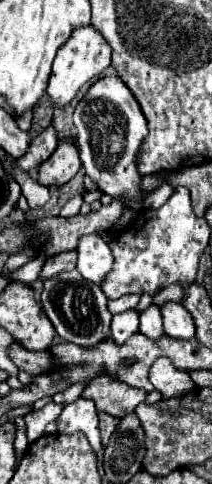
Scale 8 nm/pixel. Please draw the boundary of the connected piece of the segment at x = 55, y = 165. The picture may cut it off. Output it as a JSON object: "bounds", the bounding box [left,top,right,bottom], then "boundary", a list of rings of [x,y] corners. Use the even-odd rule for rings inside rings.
{"bounds":[38,140,80,188],"boundary":[[[62,140],[56,148],[56,152],[42,162],[38,168],[38,184],[50,188],[50,186],[62,186],[70,182],[76,172],[80,170],[80,158],[78,158],[78,148],[70,140]]]}

